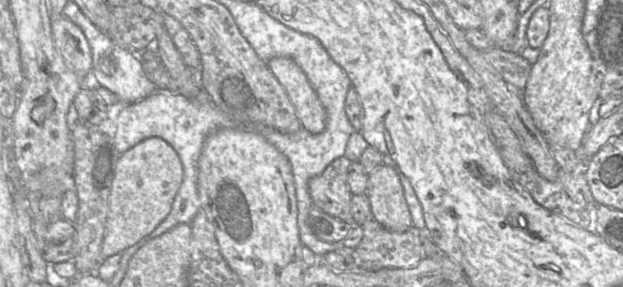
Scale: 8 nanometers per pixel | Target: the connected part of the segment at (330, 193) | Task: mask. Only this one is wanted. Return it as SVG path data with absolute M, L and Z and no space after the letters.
M344 155L335 159L322 174L310 179L308 188L314 206L334 218L353 224L352 194L347 184L350 164Z

